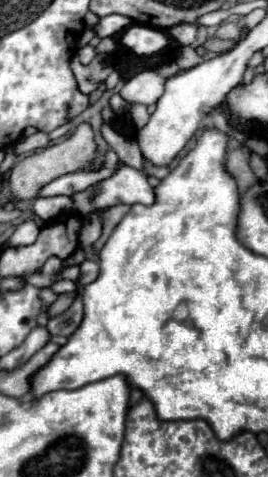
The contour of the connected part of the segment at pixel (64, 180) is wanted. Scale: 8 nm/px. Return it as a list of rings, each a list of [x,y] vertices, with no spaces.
[[[107,152],[105,154],[105,160],[99,168],[93,168],[93,170],[79,170],[79,172],[71,172],[71,174],[65,174],[61,178],[55,178],[53,182],[45,184],[41,190],[39,190],[39,196],[57,196],[57,194],[65,194],[65,196],[71,196],[73,192],[79,192],[79,190],[85,190],[93,184],[97,184],[99,180],[105,180],[113,174],[113,170],[117,168],[117,154],[115,152]]]

